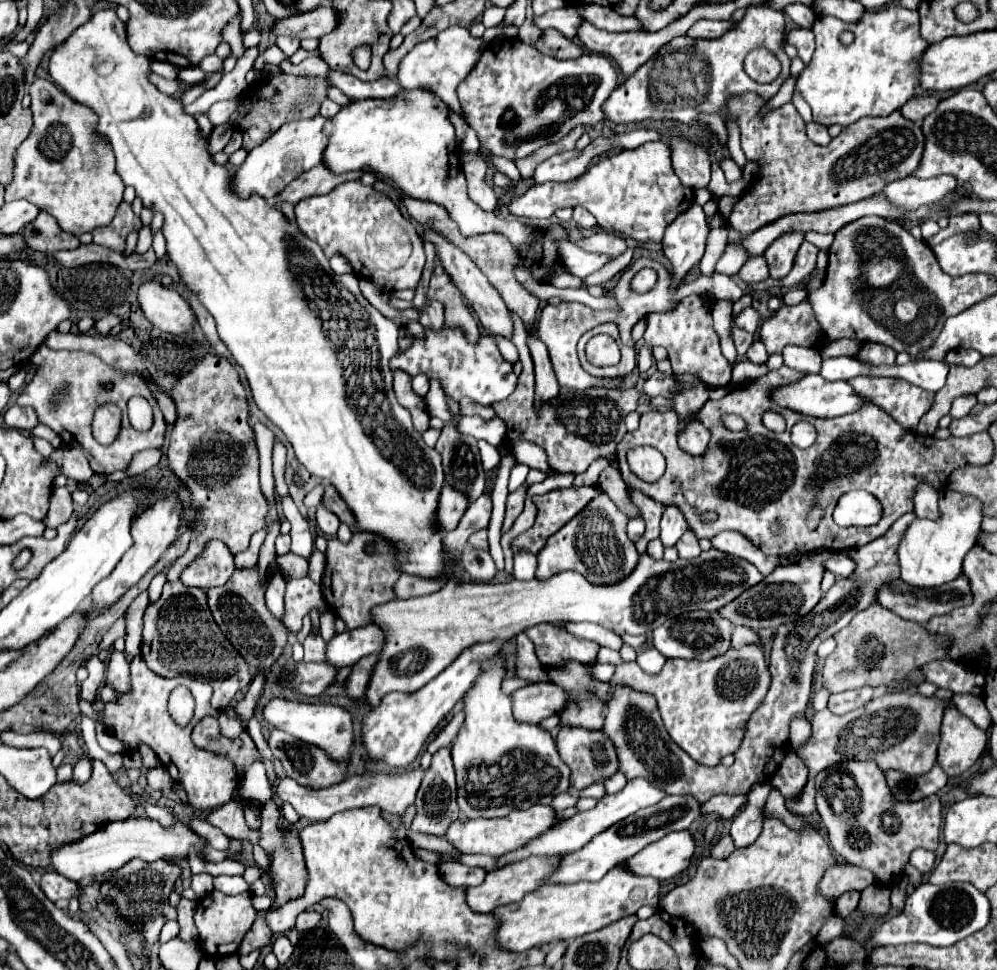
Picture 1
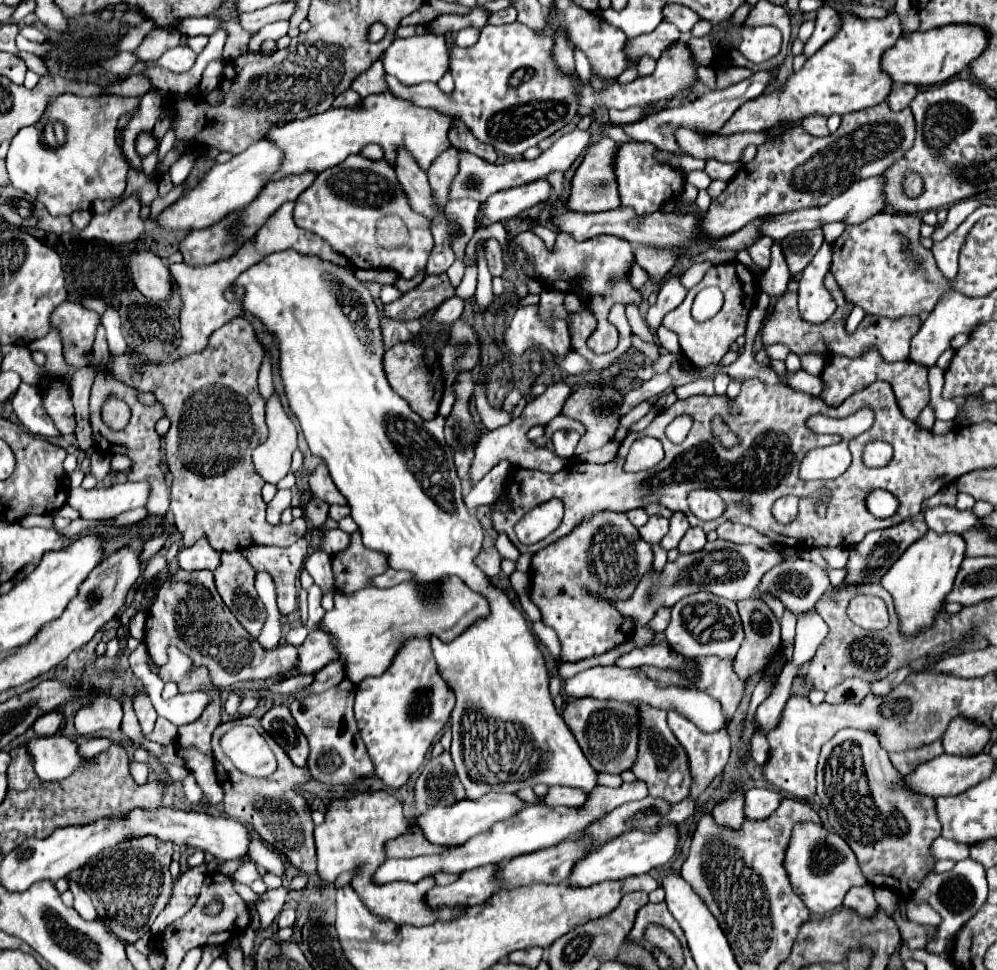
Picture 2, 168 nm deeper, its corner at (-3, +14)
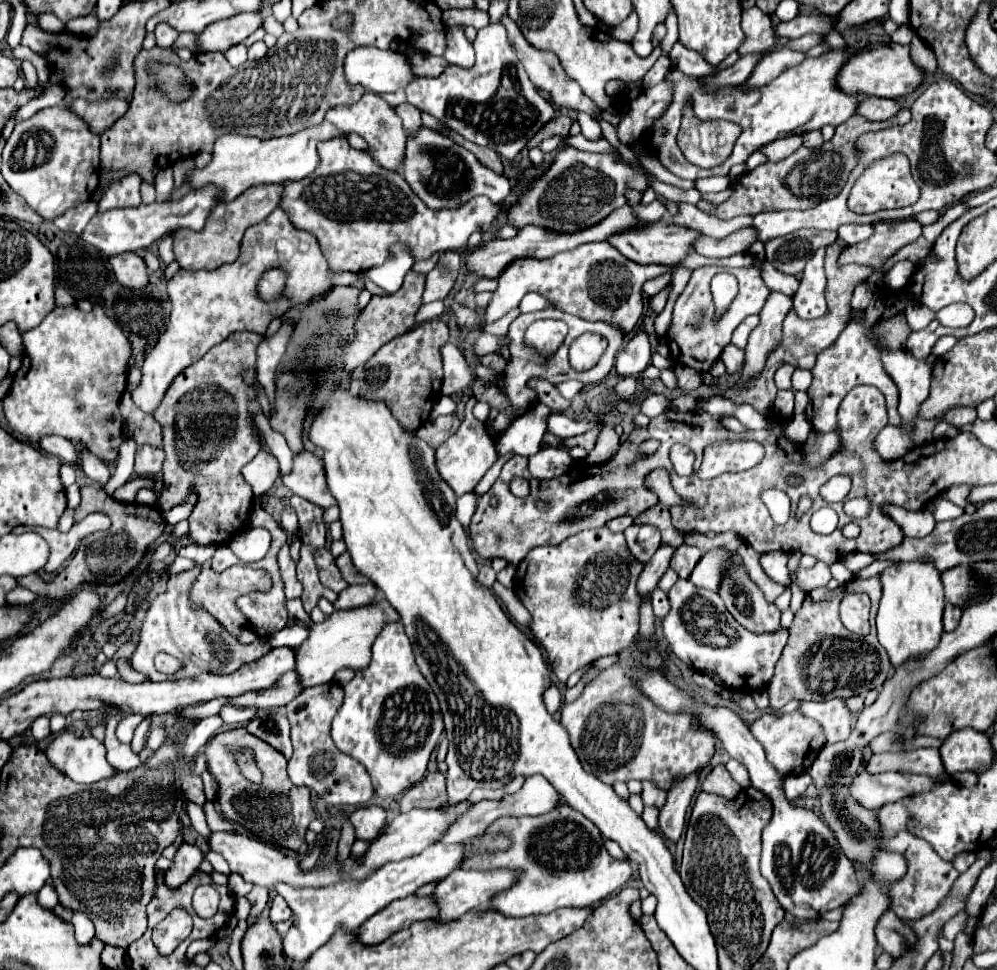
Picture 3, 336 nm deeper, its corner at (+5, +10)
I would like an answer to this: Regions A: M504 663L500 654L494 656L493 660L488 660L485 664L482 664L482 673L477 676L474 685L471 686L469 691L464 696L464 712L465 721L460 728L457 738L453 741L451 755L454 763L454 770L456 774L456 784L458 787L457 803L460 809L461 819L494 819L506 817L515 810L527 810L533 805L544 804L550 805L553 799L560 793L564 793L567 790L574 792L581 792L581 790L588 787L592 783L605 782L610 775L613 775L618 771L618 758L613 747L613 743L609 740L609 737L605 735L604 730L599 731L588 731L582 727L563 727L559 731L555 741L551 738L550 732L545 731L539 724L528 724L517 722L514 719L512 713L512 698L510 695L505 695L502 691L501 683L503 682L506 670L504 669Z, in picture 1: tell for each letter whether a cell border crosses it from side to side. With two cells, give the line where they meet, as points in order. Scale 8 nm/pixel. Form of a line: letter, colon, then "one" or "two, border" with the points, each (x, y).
A: two, border (554, 741), (559, 758), (569, 770), (568, 781), (570, 789)

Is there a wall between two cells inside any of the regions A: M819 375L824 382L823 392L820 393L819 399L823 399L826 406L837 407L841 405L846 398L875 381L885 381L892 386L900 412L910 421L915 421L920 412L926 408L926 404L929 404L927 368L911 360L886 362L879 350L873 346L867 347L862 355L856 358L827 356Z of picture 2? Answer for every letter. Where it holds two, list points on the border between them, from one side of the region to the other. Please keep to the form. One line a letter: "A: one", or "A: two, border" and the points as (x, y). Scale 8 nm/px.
A: one

